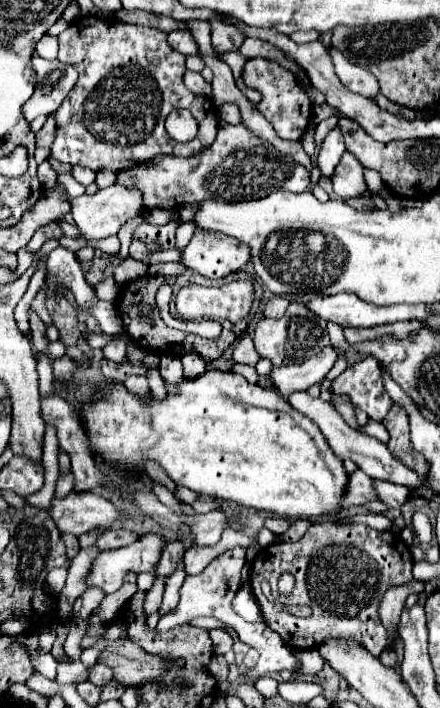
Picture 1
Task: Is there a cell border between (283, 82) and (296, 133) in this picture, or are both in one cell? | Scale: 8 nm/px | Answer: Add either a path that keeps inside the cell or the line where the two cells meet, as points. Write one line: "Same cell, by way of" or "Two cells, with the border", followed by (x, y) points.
Same cell, by way of (289, 135)

